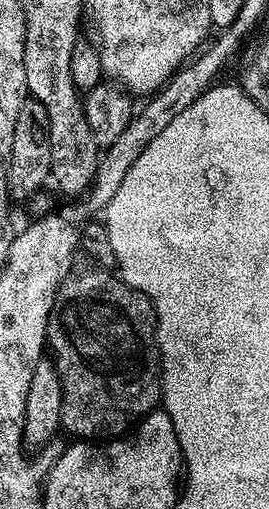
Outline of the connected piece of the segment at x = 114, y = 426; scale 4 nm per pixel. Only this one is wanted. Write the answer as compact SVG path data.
M97 264L88 265L73 265L71 272L62 280L52 305L52 316L48 319L46 342L62 384L61 427L65 431L68 429L76 440L112 440L157 409L161 401L156 319L152 302L141 290L129 286L111 269Z

